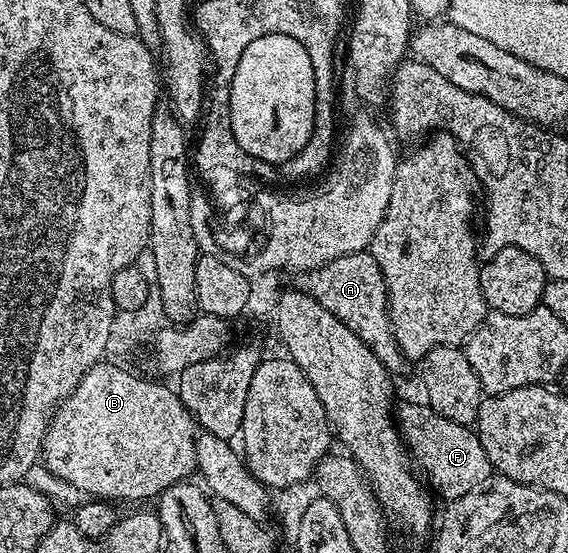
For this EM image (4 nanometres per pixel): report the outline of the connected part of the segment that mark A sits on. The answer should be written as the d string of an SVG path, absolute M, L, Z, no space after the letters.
M368 250L355 254L343 254L323 266L304 273L304 291L313 297L323 310L331 310L351 334L355 334L372 352L385 369L391 374L398 374L407 367L405 355L393 337L389 321L389 295L385 289L385 279L379 270L379 262Z

